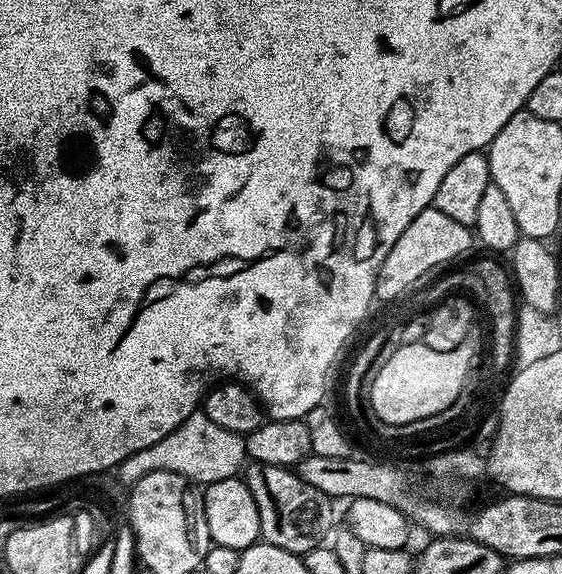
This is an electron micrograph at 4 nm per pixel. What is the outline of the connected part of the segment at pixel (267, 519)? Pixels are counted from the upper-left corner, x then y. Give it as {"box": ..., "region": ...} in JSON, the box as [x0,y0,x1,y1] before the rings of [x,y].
{"box":[243,463,334,555],"region":[[[253,463],[244,470],[243,480],[259,507],[259,523],[264,544],[304,555],[316,549],[330,536],[334,528],[334,502],[327,495],[323,495],[323,491],[315,491],[311,483],[303,483],[303,479],[292,468]]]}

